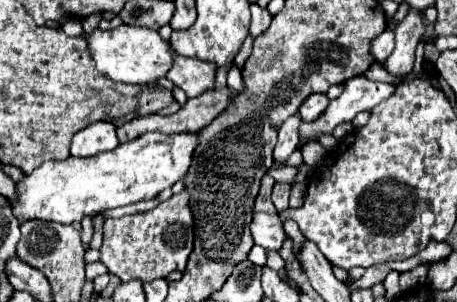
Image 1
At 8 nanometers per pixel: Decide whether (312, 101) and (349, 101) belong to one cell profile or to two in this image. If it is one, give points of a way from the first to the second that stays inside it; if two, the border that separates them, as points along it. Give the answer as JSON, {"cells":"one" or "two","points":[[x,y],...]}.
{"cells":"two","points":[[301,121],[309,124],[319,121],[322,114],[326,111],[330,100]]}

